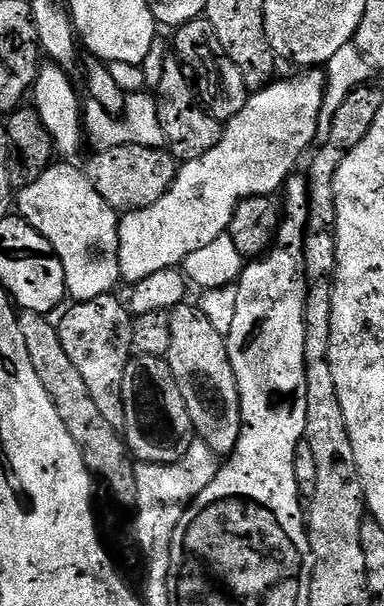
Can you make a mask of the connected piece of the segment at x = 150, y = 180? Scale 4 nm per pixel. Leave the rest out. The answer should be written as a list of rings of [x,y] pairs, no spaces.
[[[131,141],[122,143],[119,147],[107,147],[94,153],[98,155],[92,156],[87,163],[84,163],[86,176],[96,189],[96,193],[100,193],[100,197],[104,197],[104,201],[108,201],[108,205],[112,205],[119,213],[143,211],[145,207],[152,205],[169,189],[170,180],[176,174],[176,160],[169,151],[142,143]]]

